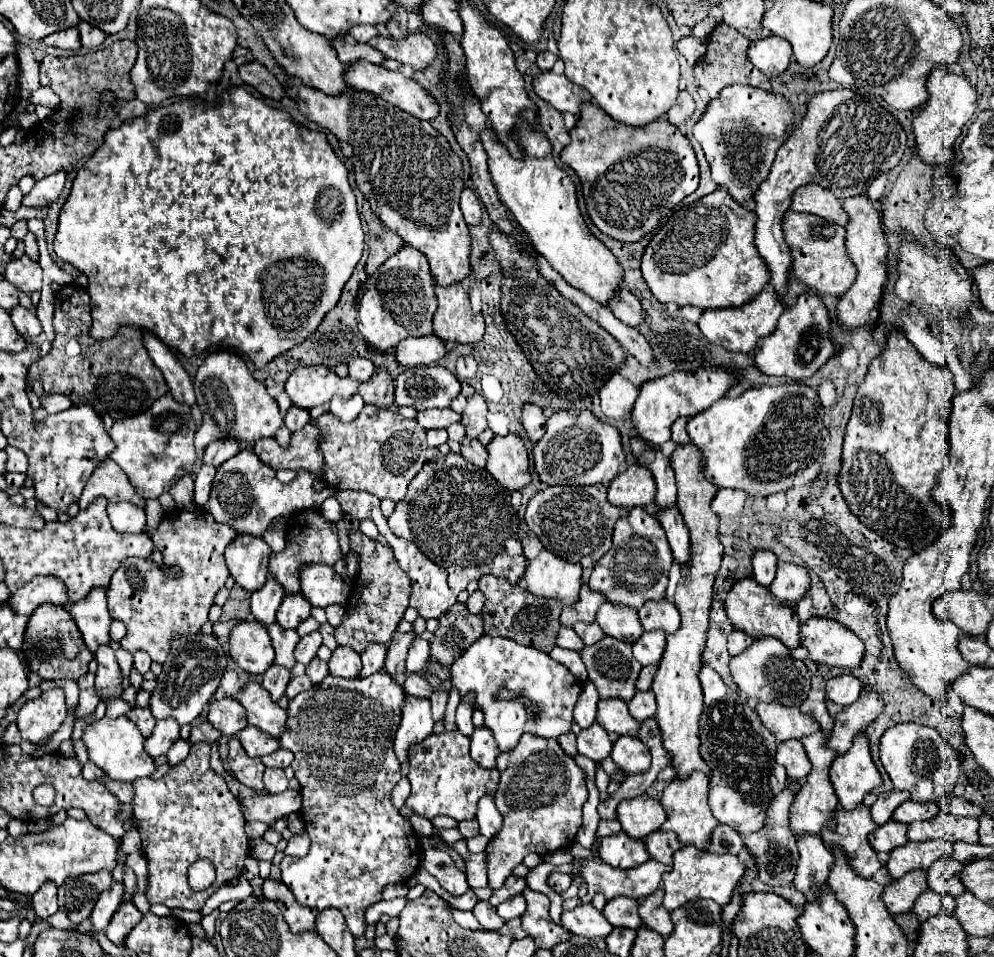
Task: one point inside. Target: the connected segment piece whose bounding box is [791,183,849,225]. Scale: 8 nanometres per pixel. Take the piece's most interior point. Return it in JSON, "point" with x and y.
{"point":[813,199]}

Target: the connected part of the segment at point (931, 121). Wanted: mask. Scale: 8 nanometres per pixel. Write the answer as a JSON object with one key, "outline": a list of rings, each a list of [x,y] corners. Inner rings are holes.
{"outline":[[[935,67],[927,81],[929,101],[921,113],[913,119],[913,133],[917,141],[917,155],[927,165],[943,165],[955,159],[955,141],[963,131],[963,125],[975,115],[977,93],[975,87],[963,75],[955,75],[945,67]]]}

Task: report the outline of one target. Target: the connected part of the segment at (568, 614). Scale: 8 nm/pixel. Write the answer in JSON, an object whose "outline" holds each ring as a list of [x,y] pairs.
{"outline":[[[581,581],[581,591],[579,591],[579,599],[573,605],[563,605],[563,613],[561,613],[561,625],[565,627],[573,627],[573,623],[577,621],[595,621],[595,613],[597,609],[605,603],[603,593],[595,593],[587,587],[587,581]]]}

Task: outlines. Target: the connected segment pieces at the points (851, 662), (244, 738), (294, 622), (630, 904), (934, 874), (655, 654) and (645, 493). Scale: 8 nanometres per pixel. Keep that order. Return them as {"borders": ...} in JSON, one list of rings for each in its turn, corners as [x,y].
{"borders":[[[[811,617],[801,627],[801,647],[809,651],[809,657],[813,661],[825,663],[829,667],[855,667],[863,659],[863,641],[839,621],[825,617]]],[[[247,727],[243,733],[239,733],[239,741],[249,757],[263,757],[279,749],[279,741],[271,737],[269,733],[263,733],[259,727]]],[[[291,593],[283,599],[279,611],[277,611],[277,621],[285,629],[295,629],[301,621],[305,621],[311,615],[311,603],[301,593]]],[[[613,897],[607,901],[603,915],[613,927],[627,927],[627,929],[639,929],[643,925],[639,913],[639,903],[631,897]]],[[[951,857],[939,859],[931,869],[927,869],[927,883],[937,893],[959,897],[965,893],[965,887],[961,883],[961,871],[963,871],[963,863]]],[[[661,629],[645,631],[635,643],[633,643],[633,655],[641,665],[659,663],[665,649],[665,633]]],[[[631,465],[609,485],[607,499],[617,507],[645,507],[655,501],[655,479],[643,465]]]]}

